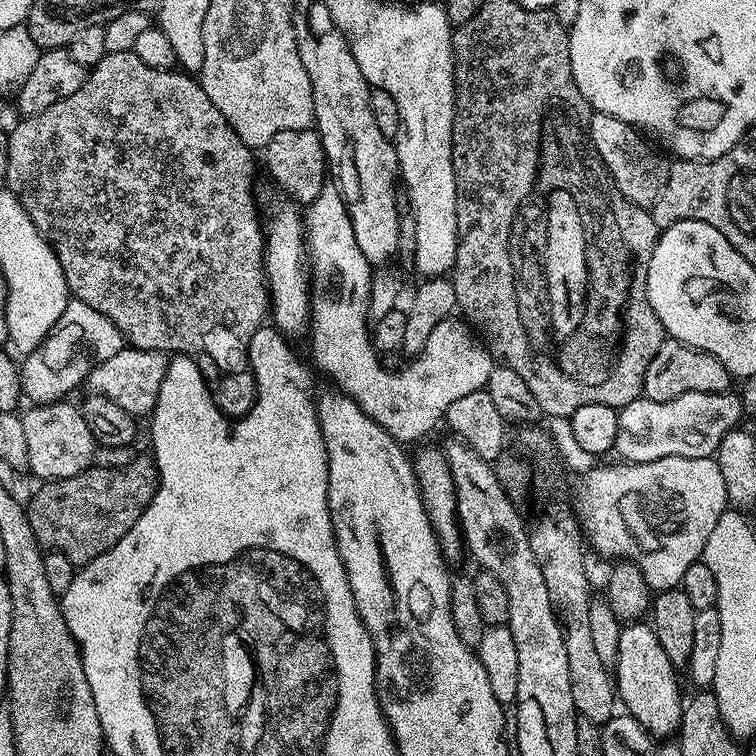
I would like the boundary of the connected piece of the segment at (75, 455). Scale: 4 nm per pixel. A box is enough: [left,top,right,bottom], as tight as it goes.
[23,402,98,481]

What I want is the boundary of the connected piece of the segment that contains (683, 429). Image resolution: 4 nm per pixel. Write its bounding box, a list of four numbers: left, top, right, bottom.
[615,392,742,464]

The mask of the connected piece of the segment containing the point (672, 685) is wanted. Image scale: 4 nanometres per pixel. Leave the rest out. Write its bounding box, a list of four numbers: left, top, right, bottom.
[614,622,682,738]

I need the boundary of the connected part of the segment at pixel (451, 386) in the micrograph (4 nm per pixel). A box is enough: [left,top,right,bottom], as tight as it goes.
[344,318,494,442]

